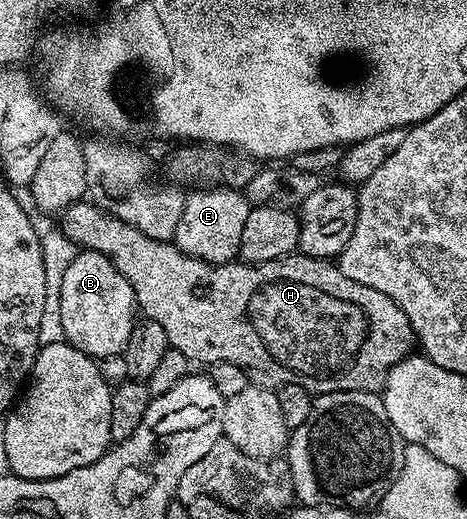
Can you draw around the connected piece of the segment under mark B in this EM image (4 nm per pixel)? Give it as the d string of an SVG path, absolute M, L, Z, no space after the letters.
M80 251L69 262L65 278L61 278L59 303L63 340L96 361L126 353L127 343L137 323L137 305L133 286L100 252Z

